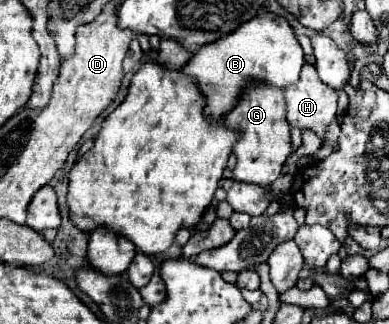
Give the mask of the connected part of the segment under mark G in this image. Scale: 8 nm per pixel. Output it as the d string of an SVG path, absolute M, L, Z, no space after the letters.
M249 84L239 96L235 108L225 116L225 124L229 128L239 128L243 136L233 146L233 154L237 156L237 166L231 179L221 179L219 187L229 190L236 181L253 182L259 186L267 186L275 182L281 174L281 168L291 152L291 136L287 124L287 104L283 100L283 90L269 84Z

